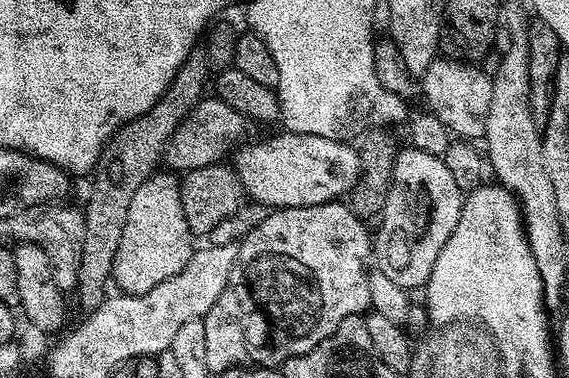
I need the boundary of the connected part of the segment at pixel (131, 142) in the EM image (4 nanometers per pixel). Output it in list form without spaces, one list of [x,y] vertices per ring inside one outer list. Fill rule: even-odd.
[[[193,52],[185,60],[185,64],[181,64],[177,76],[169,84],[169,88],[163,93],[161,100],[157,100],[157,104],[153,104],[153,108],[149,108],[149,112],[137,116],[137,120],[127,122],[122,128],[115,131],[115,134],[104,146],[102,154],[99,155],[99,162],[93,167],[95,179],[91,182],[91,195],[87,198],[87,207],[82,207],[81,210],[85,232],[81,240],[79,280],[75,284],[73,297],[79,301],[79,306],[83,312],[90,312],[103,303],[105,297],[103,289],[106,288],[107,282],[109,286],[112,281],[113,260],[117,254],[117,244],[121,244],[121,232],[125,232],[125,219],[129,216],[129,204],[133,201],[133,195],[136,194],[137,188],[141,188],[141,184],[145,184],[145,180],[149,180],[151,175],[160,169],[167,153],[167,142],[173,136],[173,132],[177,132],[177,128],[185,120],[185,116],[189,116],[189,112],[194,110],[199,103],[199,99],[204,97],[206,90],[203,89],[206,86],[208,89],[209,67],[207,58],[201,52]]]

